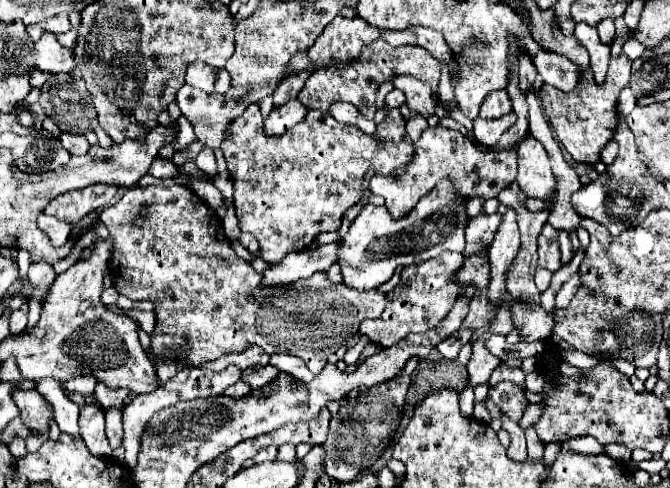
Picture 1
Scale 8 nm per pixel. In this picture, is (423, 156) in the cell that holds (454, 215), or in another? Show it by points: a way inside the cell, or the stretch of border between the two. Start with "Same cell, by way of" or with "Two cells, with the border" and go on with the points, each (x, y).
Two cells, with the border (417, 204), (417, 202), (421, 201), (421, 198), (432, 193), (440, 181), (450, 181), (450, 185), (453, 185), (457, 196), (467, 200)

